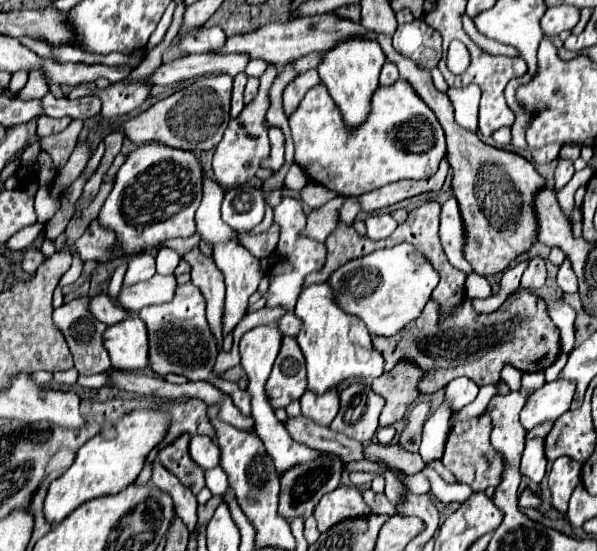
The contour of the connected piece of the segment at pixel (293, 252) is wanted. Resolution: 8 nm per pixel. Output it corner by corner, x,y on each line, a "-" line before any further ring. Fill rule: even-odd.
283,196
281,202
275,206
275,224
281,230
279,236
279,244
275,248
275,264
269,268
269,296
267,296
267,308
275,308
281,306
285,310
285,314
277,320
277,328
285,334
285,336
297,336
301,330
301,318
295,314
295,302
303,290
303,282
305,276
311,272
321,272
325,266
325,258
327,258
327,248
323,242
315,242
311,238
305,238
301,232
305,228
307,216
303,212
303,206
297,198
293,196

